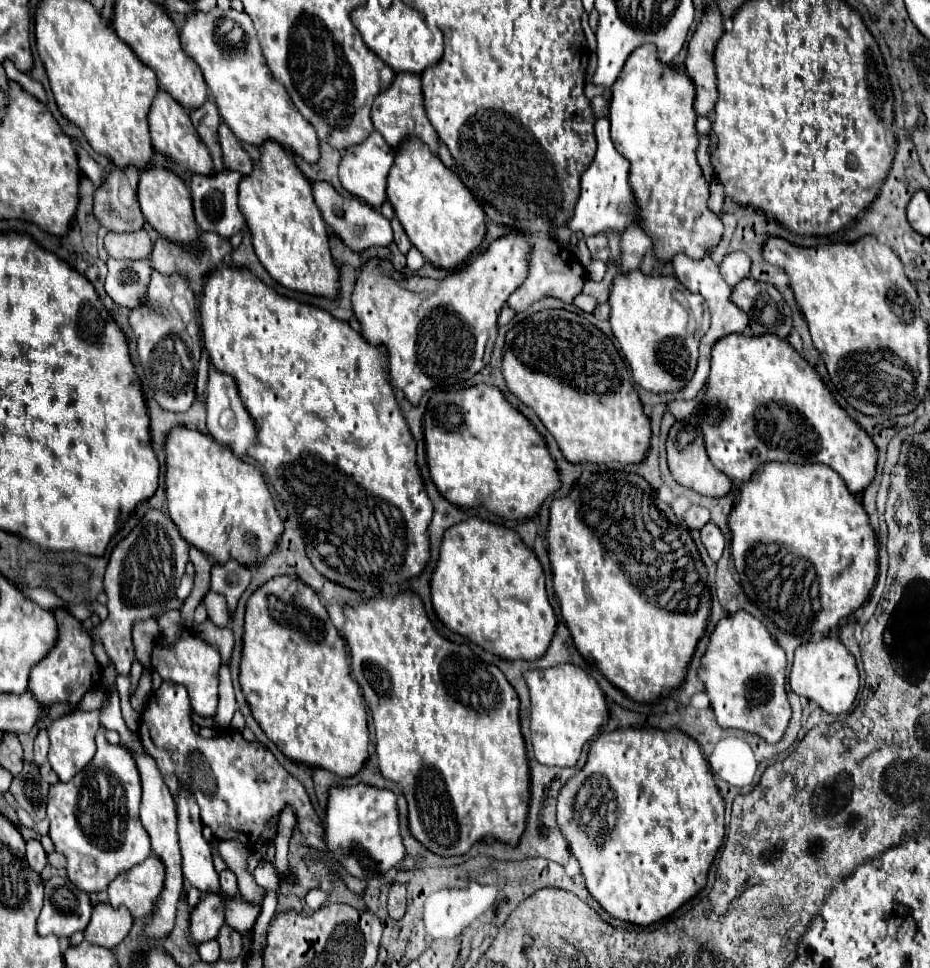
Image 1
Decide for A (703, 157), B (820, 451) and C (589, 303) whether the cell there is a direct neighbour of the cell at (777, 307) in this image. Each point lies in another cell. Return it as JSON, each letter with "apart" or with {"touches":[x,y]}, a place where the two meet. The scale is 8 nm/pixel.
{"A":"apart","B":{"touches":[768,333]},"C":"apart"}

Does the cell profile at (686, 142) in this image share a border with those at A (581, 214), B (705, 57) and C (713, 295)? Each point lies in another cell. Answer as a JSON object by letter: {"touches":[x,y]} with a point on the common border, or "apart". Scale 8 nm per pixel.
{"A":{"touches":[629,170]},"B":{"touches":[694,88]},"C":{"touches":[690,256]}}

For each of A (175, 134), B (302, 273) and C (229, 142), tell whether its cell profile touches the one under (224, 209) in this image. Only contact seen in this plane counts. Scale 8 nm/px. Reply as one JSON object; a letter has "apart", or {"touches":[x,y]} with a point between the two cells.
{"A":{"touches":[203,174]},"B":{"touches":[238,202]},"C":{"touches":[234,170]}}

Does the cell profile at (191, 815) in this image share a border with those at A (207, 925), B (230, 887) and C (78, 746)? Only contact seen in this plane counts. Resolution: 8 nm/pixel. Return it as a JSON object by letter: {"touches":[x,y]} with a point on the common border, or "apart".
{"A":{"touches":[215,892]},"B":{"touches":[219,884]},"C":"apart"}

